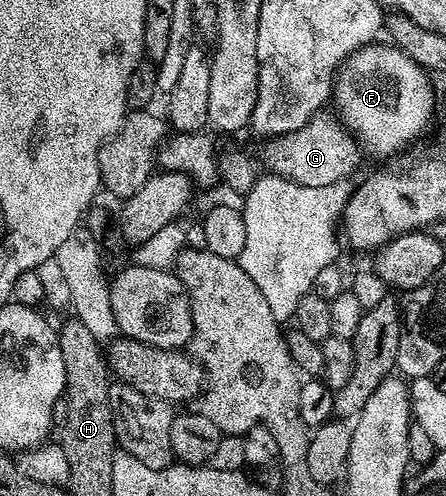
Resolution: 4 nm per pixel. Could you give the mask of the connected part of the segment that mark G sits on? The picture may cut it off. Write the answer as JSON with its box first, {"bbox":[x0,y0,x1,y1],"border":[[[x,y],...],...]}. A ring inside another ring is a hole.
{"bbox":[263,110,361,186],"border":[[[331,110],[316,112],[309,122],[305,122],[305,126],[301,126],[301,130],[293,130],[284,136],[272,136],[264,144],[267,144],[263,148],[266,171],[301,186],[329,186],[338,180],[347,180],[354,174],[361,157],[359,141]]]}

